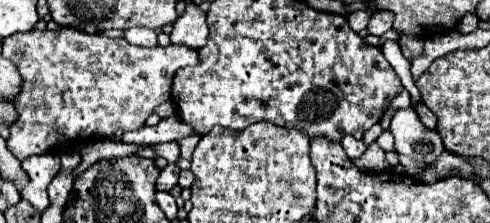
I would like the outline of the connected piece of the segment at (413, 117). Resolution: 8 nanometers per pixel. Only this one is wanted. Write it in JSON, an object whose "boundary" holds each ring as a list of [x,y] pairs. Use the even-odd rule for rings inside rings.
{"boundary":[[[407,107],[407,109],[399,109],[393,119],[391,119],[391,133],[395,137],[395,151],[401,153],[401,155],[407,155],[415,161],[421,161],[421,163],[435,163],[443,153],[445,153],[445,145],[439,137],[437,131],[431,131],[427,129],[419,119],[417,119],[417,113],[413,111],[413,107]]]}

